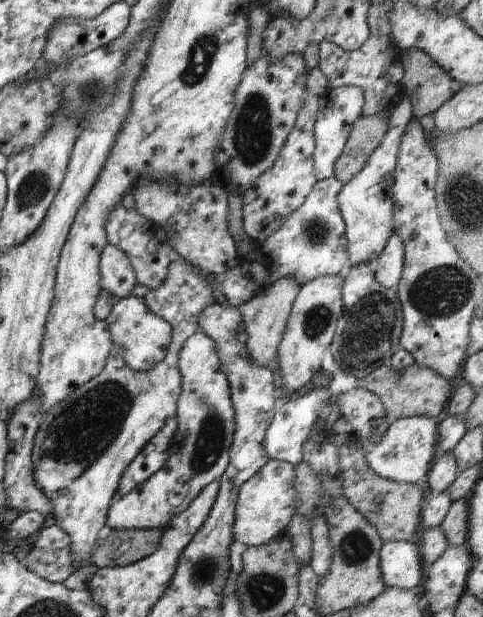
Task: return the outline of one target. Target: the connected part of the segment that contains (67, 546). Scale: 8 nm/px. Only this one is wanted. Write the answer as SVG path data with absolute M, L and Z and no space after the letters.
M50 522L37 533L32 550L24 557L23 565L50 583L62 584L75 572L72 543L64 529Z

